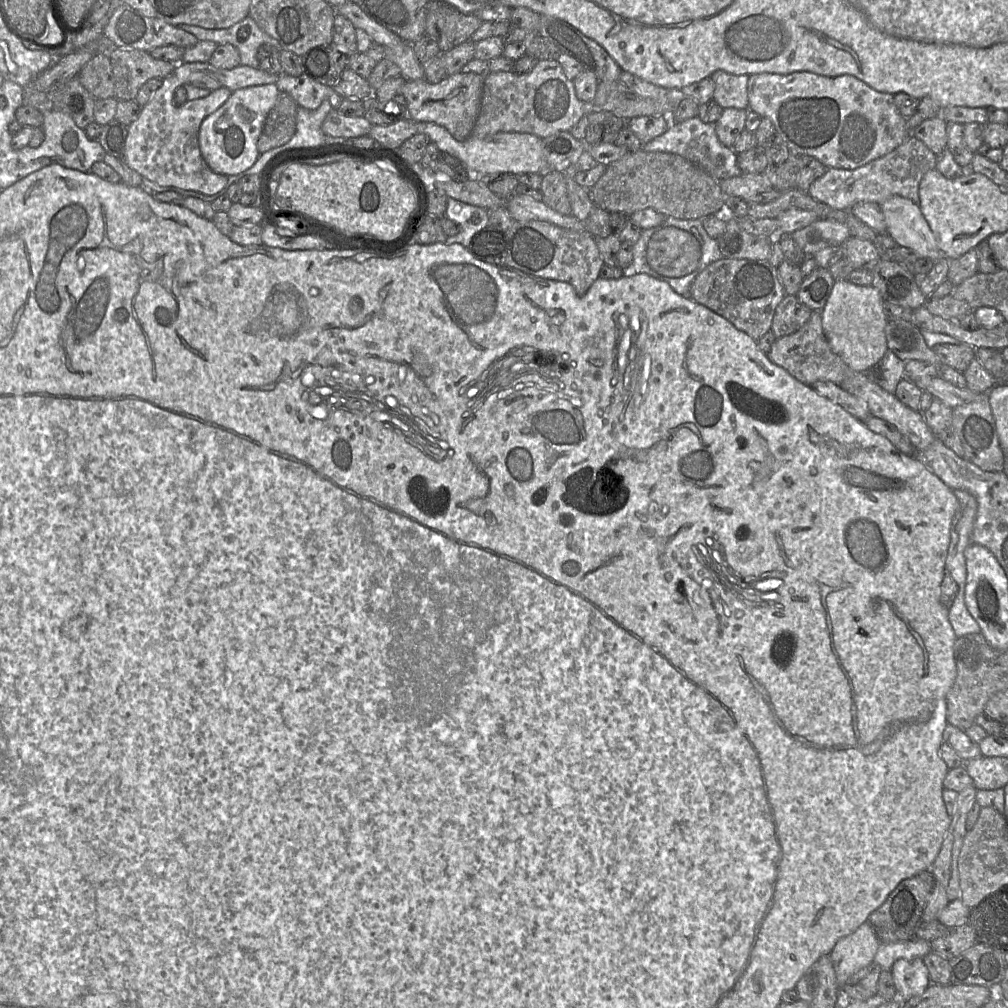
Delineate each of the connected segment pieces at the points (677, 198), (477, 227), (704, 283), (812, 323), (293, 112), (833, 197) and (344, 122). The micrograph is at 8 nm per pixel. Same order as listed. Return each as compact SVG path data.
M628 152L621 159L606 166L606 171L591 187L589 197L593 204L607 212L631 215L651 208L666 217L703 219L725 212L725 195L720 181L682 156L665 152Z
M448 197L445 217L460 226L459 232L445 241L468 247L473 236L488 226L489 211Z
M721 258L709 264L696 276L688 294L755 341L770 330L775 309L785 295L777 268L768 260L733 258Z
M812 311L810 319L792 334L778 337L766 354L774 364L784 368L800 382L811 386L816 381L831 381L839 384L856 372L833 352L823 332L821 311Z
M279 93L269 111L257 141L258 152L264 153L291 140L296 132L297 102L286 93Z
M909 135L905 141L888 154L856 169L828 168L809 187L808 194L815 200L837 210L850 210L860 202L880 205L898 195L919 205L919 184L929 170L935 169L936 154L922 141Z
M333 109L322 123L322 131L333 140L348 140L369 134L372 124L365 117L348 117Z

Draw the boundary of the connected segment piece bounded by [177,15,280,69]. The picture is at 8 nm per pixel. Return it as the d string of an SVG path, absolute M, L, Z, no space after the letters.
M248 15L245 19L225 29L205 29L193 25L177 25L194 35L199 41L212 41L217 45L231 44L239 52L240 64L259 68L257 52L260 46L270 45L280 48L279 44L263 32Z

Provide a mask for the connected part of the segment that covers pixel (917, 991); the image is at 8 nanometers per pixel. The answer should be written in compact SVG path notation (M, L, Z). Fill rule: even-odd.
M922 958L898 959L894 962L891 973L901 1000L923 994L931 984L928 969Z

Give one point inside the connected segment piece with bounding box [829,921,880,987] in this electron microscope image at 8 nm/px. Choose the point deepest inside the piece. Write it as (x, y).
(850, 954)

